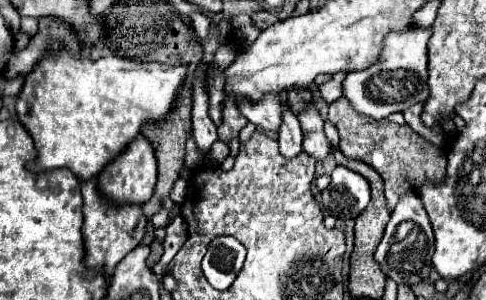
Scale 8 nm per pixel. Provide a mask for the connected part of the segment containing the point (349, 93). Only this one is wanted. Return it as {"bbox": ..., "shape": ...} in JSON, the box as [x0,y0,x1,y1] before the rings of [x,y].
{"bbox":[343,29,431,121],"shape":[[[405,29],[387,33],[381,55],[375,65],[363,71],[351,71],[343,81],[343,95],[359,109],[377,121],[395,111],[405,111],[415,103],[425,103],[429,97],[427,85],[427,41],[431,29]]]}

